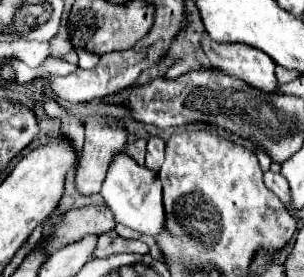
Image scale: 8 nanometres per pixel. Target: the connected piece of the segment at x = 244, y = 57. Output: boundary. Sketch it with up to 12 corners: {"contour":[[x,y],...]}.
{"contour":[[201,44],[215,70],[267,94],[279,92],[277,64],[247,44]]}

